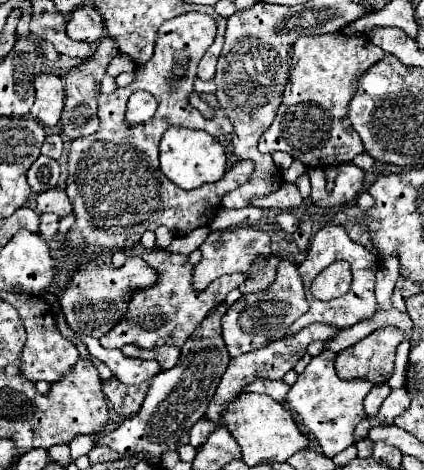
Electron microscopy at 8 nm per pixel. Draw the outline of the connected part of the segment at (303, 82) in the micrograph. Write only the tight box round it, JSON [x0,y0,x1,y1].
[258,35,384,167]

